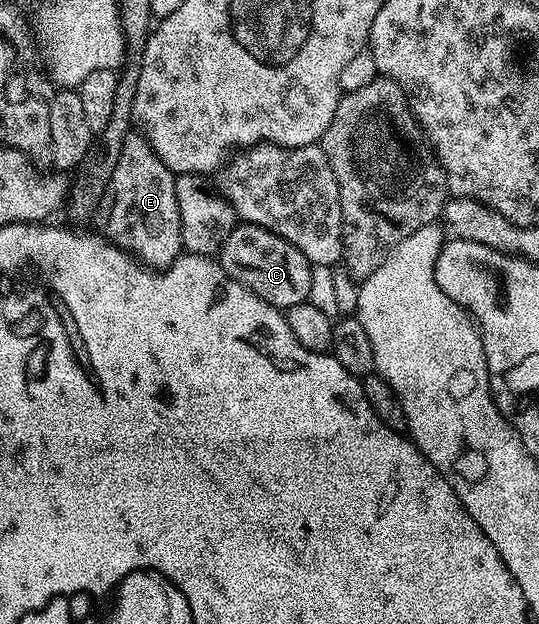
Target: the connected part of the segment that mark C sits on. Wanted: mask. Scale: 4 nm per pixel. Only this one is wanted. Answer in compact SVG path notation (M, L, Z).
M237 224L218 254L222 268L242 287L278 310L286 311L308 300L313 264L294 243L257 225Z

